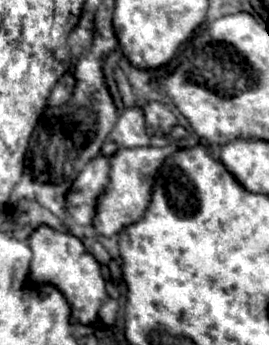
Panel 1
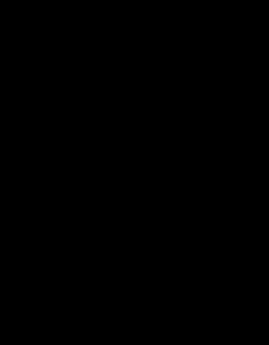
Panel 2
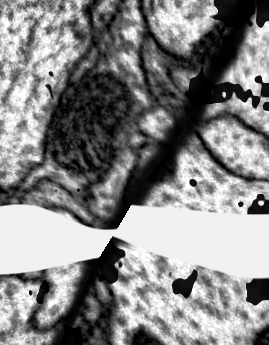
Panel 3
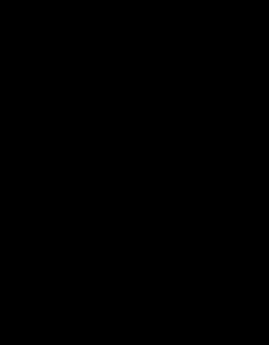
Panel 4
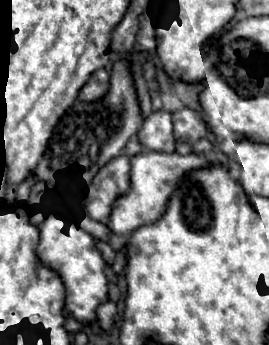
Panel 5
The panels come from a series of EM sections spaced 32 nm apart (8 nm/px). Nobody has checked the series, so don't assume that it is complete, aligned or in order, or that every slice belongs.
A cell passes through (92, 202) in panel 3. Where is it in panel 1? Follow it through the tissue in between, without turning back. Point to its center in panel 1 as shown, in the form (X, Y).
(82, 197)

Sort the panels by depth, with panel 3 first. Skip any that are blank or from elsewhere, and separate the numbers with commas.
3, 1, 5

